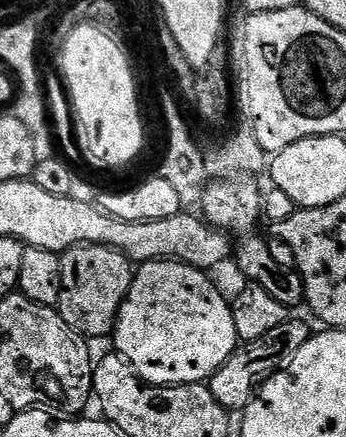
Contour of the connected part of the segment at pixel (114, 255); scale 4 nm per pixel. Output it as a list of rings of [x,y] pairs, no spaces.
[[[78,244],[75,248],[67,248],[61,258],[62,289],[56,305],[58,313],[66,325],[83,338],[109,337],[134,280],[132,261],[122,252],[103,244]]]

